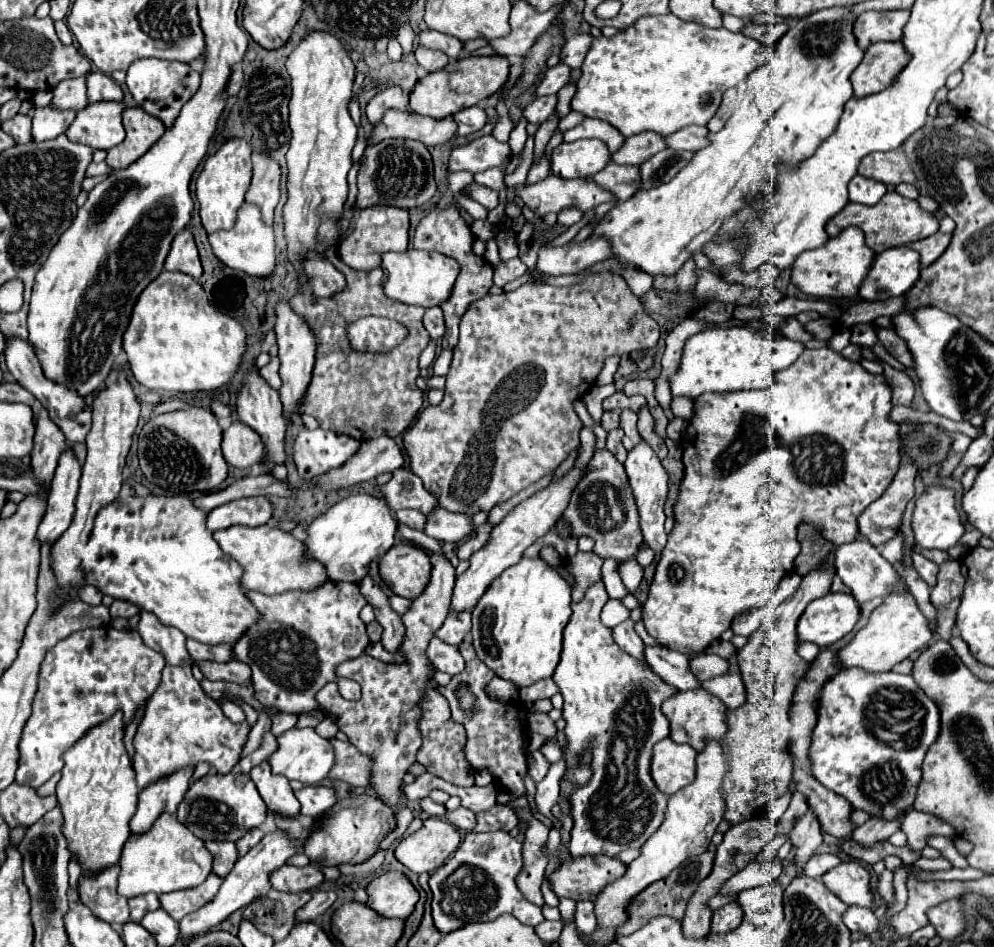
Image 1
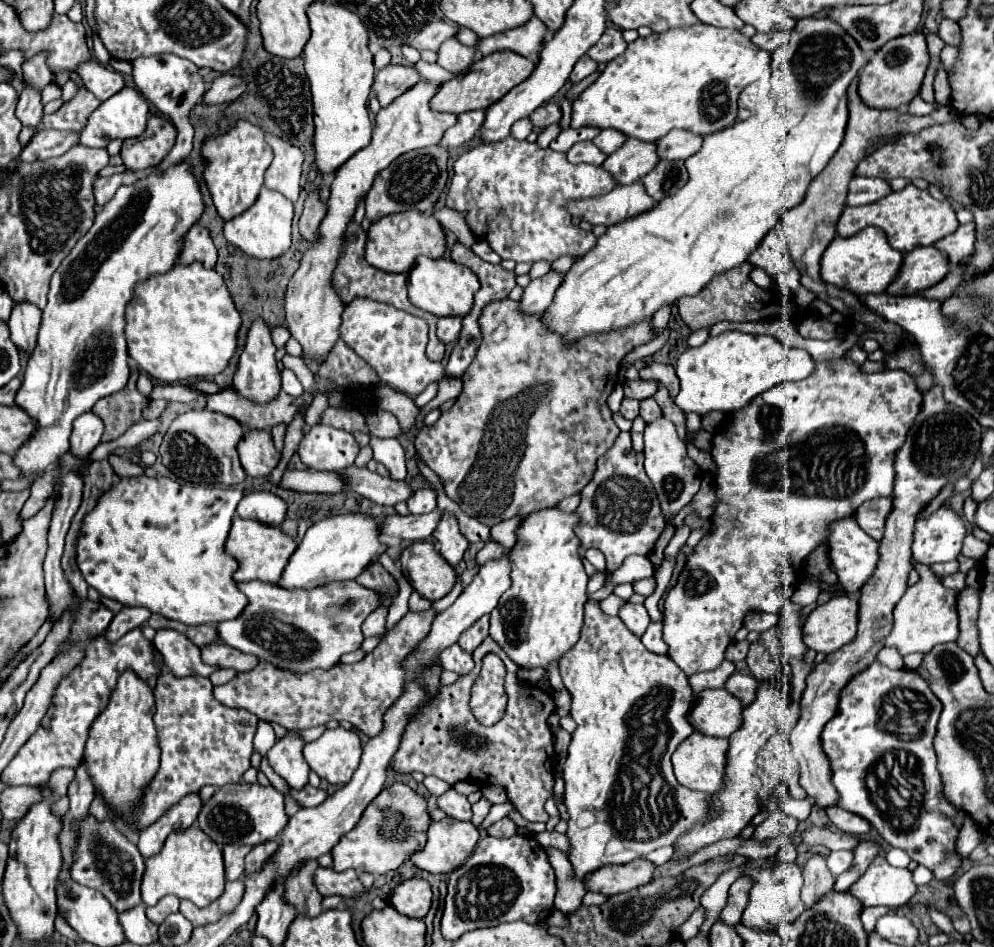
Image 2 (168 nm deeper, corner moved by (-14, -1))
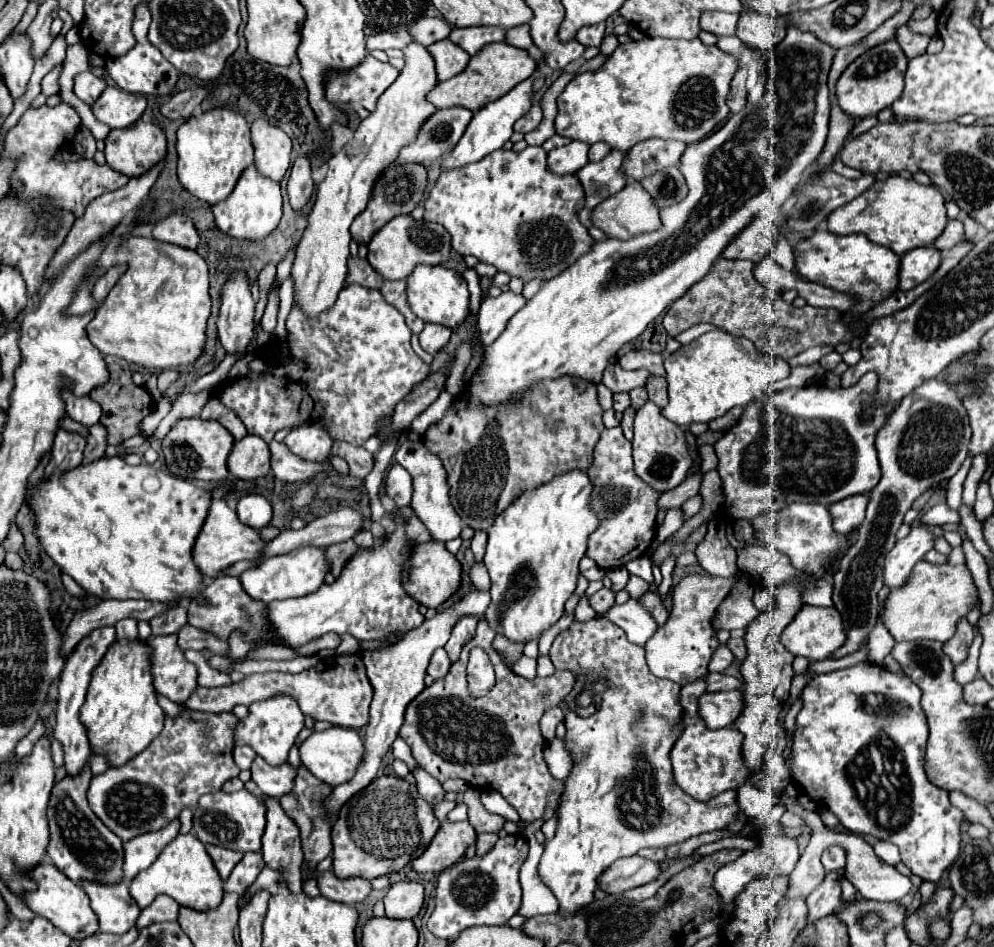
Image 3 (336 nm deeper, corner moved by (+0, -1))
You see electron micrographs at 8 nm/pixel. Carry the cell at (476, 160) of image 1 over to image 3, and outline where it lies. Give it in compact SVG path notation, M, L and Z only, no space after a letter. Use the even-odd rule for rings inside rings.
M526 146L520 152L498 148L474 164L442 172L424 202L424 220L442 224L450 232L452 248L462 256L472 254L510 276L520 276L524 282L532 278L550 280L588 252L594 242L578 220L570 220L570 214L578 212L582 204L584 188L578 176L554 176L546 168L546 152L540 146Z

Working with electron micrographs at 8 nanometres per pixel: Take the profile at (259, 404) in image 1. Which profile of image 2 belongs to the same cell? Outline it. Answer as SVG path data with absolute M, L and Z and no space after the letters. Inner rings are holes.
M256 318L250 324L250 330L246 334L246 344L244 344L244 350L240 354L238 368L234 372L234 388L242 396L250 396L256 402L264 402L264 400L272 400L272 396L276 396L276 392L280 392L282 382L280 382L280 372L276 368L274 352L276 352L276 346L272 344L268 324L262 318Z

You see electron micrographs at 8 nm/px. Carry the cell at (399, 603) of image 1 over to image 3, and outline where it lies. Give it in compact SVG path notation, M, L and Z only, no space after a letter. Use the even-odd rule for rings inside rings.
M366 525L360 532L354 536L354 541L358 547L364 547L366 549L371 549L374 546L375 540L370 532L368 525Z

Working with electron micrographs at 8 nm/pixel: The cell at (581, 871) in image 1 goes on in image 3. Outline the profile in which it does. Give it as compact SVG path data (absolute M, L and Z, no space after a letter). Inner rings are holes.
M632 856L632 858L622 858L616 860L600 878L598 878L598 888L608 892L608 894L622 894L634 886L642 886L658 878L660 874L660 864Z

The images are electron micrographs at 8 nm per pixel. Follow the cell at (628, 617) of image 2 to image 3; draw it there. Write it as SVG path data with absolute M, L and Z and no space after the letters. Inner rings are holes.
M602 588L598 590L594 596L588 598L590 600L590 606L596 610L598 616L602 616L604 612L608 612L616 602L614 602L614 592L608 590L608 588Z

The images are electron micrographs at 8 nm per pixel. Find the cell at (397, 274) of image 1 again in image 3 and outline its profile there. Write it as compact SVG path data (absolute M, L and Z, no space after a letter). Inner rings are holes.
M418 264L414 268L414 272L406 278L406 284L408 284L406 286L408 304L410 304L412 312L418 318L422 318L424 322L434 322L434 324L442 324L448 328L456 328L470 314L470 308L468 308L470 294L466 288L466 280L456 270L450 270L444 266Z

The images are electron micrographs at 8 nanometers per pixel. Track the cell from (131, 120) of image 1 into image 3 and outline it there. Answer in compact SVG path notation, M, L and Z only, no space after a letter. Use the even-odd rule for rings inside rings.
M138 120L128 128L110 130L106 164L126 176L140 176L166 156L166 136L154 122Z

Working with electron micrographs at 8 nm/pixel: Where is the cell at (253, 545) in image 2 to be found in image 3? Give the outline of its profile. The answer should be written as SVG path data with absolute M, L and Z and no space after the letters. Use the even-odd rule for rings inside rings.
M216 498L212 500L212 506L210 506L210 512L208 512L208 518L202 526L202 532L198 534L196 538L196 544L194 544L194 562L198 564L198 568L202 570L202 574L210 580L214 580L218 574L222 574L226 568L234 566L236 562L250 562L252 568L254 566L260 566L262 562L262 556L264 556L264 546L266 542L262 540L260 532L242 524L236 516L236 512L228 506L226 500L222 498Z

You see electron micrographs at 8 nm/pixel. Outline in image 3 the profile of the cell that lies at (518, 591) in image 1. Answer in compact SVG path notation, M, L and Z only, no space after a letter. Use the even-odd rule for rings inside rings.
M572 470L568 474L556 476L550 484L544 484L532 492L524 492L488 528L488 548L484 564L492 580L492 600L484 618L496 634L504 634L510 642L528 644L532 640L540 640L544 630L548 630L562 618L564 604L576 590L578 562L586 552L586 540L598 528L598 518L590 510L590 492L592 484L586 472Z

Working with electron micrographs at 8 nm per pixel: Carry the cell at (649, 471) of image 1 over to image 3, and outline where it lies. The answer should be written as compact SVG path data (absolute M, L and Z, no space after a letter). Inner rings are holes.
M646 402L636 412L632 456L634 456L636 476L642 478L646 484L650 484L660 494L680 486L688 476L688 468L692 466L692 458L686 452L686 440L684 440L682 428L678 428L676 424L670 424L670 420L666 420L660 408L652 402Z

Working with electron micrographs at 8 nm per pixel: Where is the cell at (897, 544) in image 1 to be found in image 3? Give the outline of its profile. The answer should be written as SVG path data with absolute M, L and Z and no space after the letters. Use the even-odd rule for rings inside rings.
M922 560L914 566L908 584L888 594L880 620L896 642L906 642L906 640L946 642L952 638L956 622L968 614L968 610L976 600L978 600L978 590L974 586L972 574L966 568L966 564L934 566Z

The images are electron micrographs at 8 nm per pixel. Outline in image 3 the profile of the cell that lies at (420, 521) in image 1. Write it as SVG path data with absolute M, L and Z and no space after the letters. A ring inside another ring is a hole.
M394 464L390 466L388 470L388 476L386 476L386 494L390 498L394 498L396 506L402 510L406 506L410 506L410 500L412 500L412 478L410 474L400 466L400 464Z

